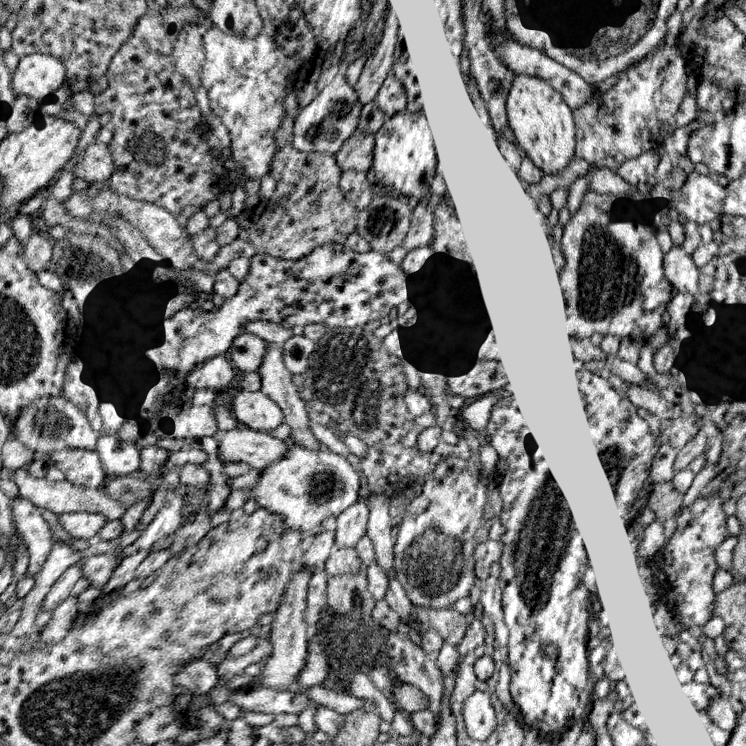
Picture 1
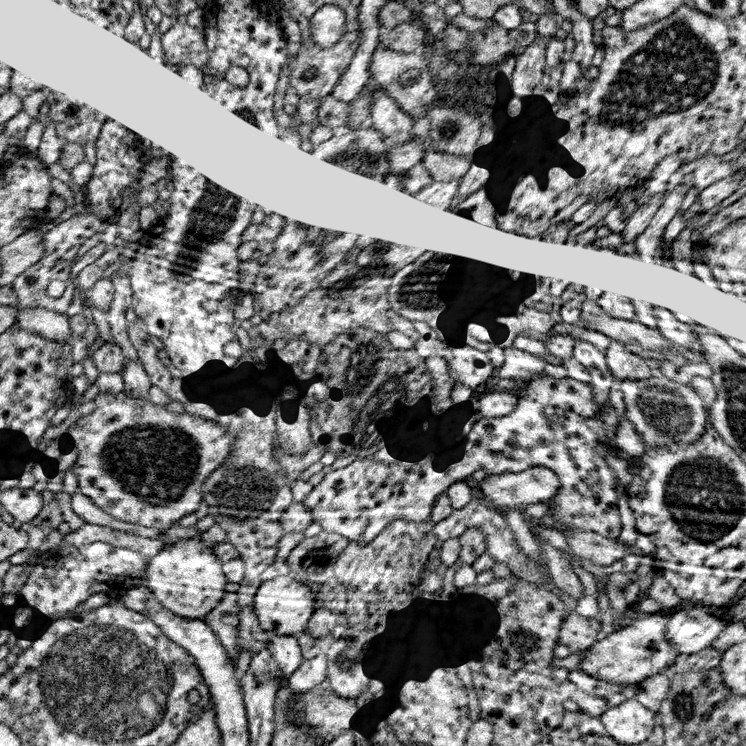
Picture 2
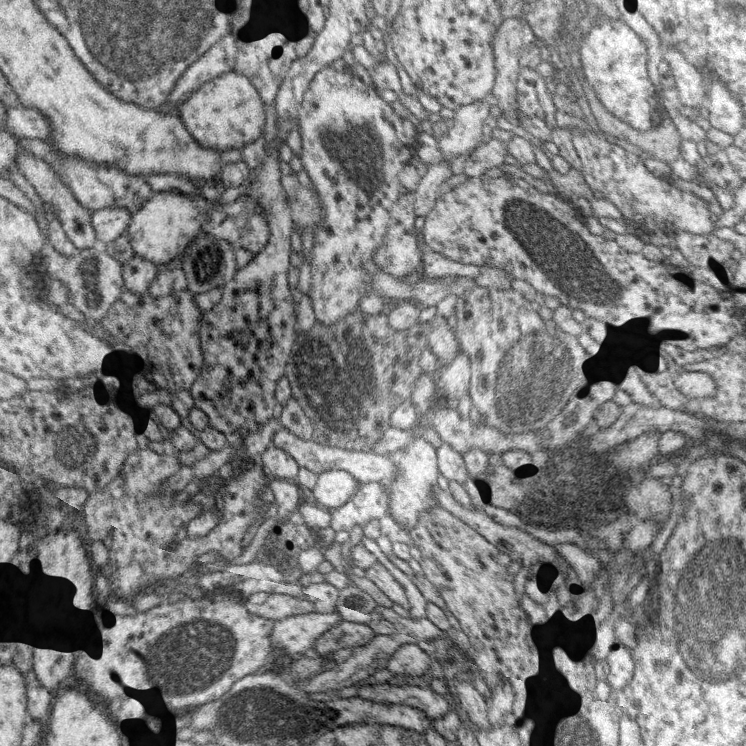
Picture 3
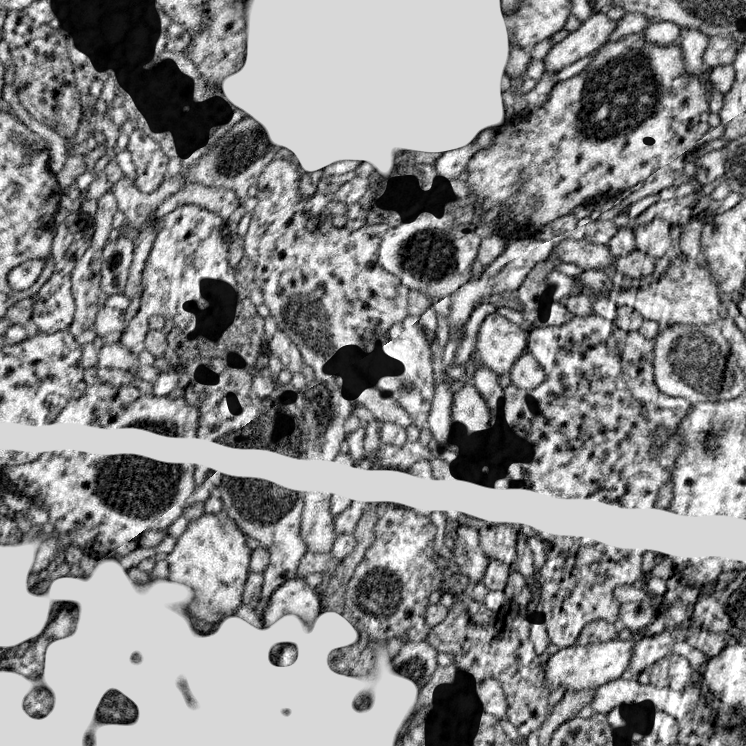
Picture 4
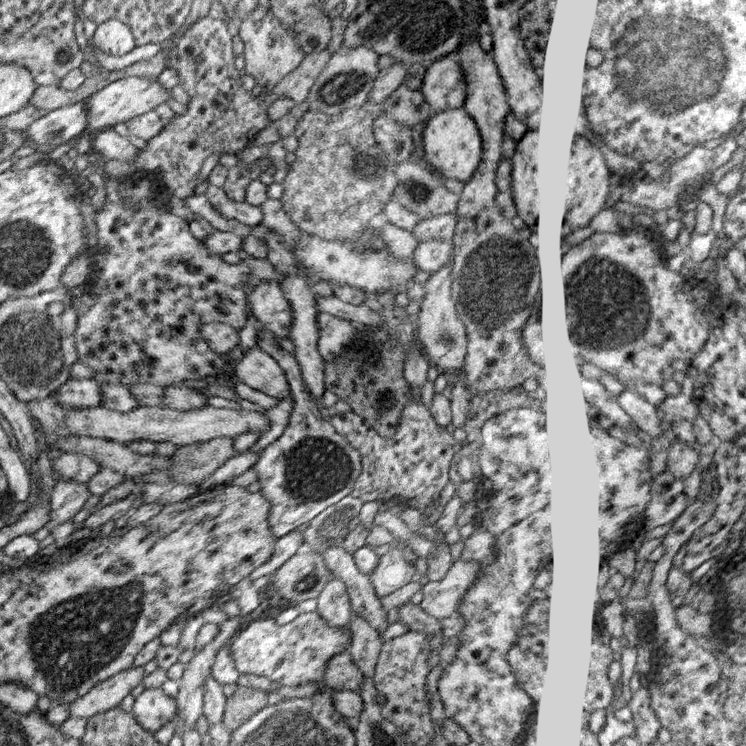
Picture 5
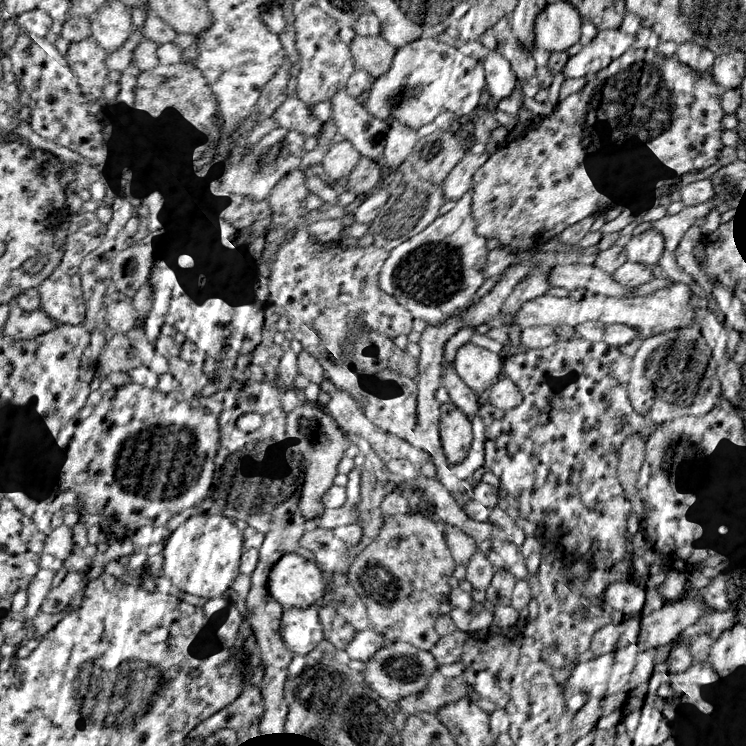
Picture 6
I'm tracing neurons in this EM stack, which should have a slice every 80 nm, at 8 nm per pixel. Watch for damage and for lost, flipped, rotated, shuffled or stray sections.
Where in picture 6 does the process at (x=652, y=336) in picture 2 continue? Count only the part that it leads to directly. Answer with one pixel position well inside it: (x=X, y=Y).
(x=576, y=277)

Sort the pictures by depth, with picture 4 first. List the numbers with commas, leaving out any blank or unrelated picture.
4, 6, 5, 2, 1, 3

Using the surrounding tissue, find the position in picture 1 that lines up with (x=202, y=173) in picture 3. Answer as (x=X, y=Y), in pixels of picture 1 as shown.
(x=492, y=125)

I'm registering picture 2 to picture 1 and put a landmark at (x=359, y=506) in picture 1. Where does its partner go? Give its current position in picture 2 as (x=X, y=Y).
(x=395, y=267)

